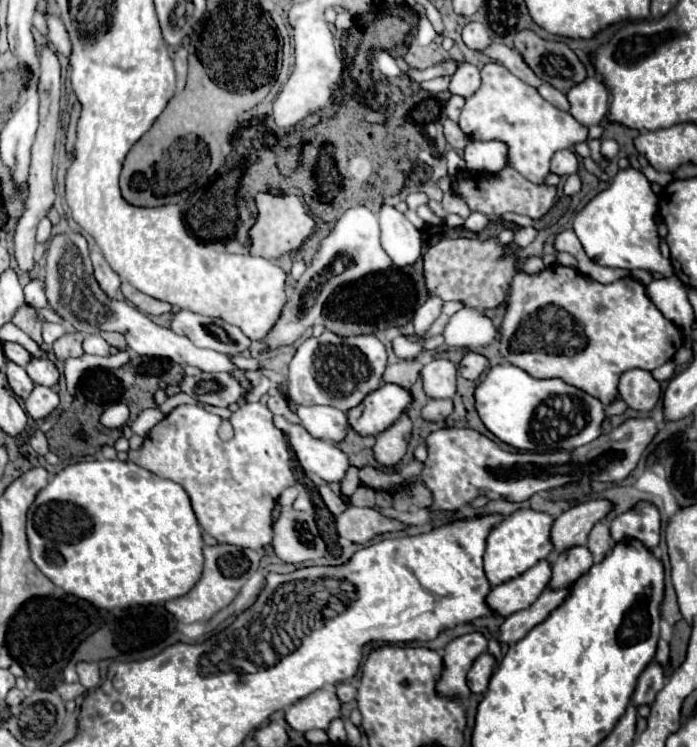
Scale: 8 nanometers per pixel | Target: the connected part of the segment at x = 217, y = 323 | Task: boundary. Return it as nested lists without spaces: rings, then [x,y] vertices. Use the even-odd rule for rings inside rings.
[[[180,310],[174,314],[172,330],[176,334],[188,336],[200,348],[210,348],[228,356],[238,356],[252,344],[252,340],[238,326],[188,310]]]

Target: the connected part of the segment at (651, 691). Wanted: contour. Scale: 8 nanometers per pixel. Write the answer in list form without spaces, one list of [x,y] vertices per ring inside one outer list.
[[[652,660],[644,672],[638,678],[634,696],[632,696],[632,704],[640,706],[640,704],[652,704],[656,698],[656,692],[660,692],[664,688],[664,674],[662,674],[662,666]]]

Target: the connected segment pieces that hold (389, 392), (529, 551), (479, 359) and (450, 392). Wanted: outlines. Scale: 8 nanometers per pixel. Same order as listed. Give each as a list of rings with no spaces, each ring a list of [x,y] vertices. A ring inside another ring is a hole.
[[[384,384],[372,394],[368,394],[360,406],[350,412],[348,424],[358,434],[378,436],[390,428],[412,404],[412,394],[408,388],[398,384]]]
[[[530,508],[516,510],[514,514],[500,520],[486,538],[486,552],[484,552],[484,570],[492,586],[504,584],[506,580],[512,580],[520,574],[524,574],[528,568],[532,568],[538,560],[550,558],[554,554],[554,544],[550,540],[554,518],[546,512],[536,512]]]
[[[468,352],[468,354],[462,358],[462,362],[460,362],[460,374],[462,374],[466,380],[478,380],[486,366],[488,366],[488,360],[486,360],[482,354]]]
[[[434,358],[422,368],[422,380],[430,398],[452,398],[456,394],[456,364],[448,358]]]

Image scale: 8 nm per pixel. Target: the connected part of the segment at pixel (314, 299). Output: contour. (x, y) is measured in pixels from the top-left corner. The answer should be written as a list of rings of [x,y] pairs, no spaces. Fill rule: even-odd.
[[[364,206],[346,210],[344,216],[338,220],[336,228],[332,230],[332,234],[322,240],[320,250],[314,256],[308,270],[298,278],[294,292],[288,296],[288,304],[284,306],[284,312],[282,312],[278,324],[266,336],[264,342],[270,348],[292,344],[306,328],[310,328],[322,316],[324,302],[328,300],[328,296],[334,292],[336,286],[358,280],[372,272],[388,270],[390,266],[392,266],[392,260],[380,246],[380,228],[378,228],[376,214],[372,214]]]

